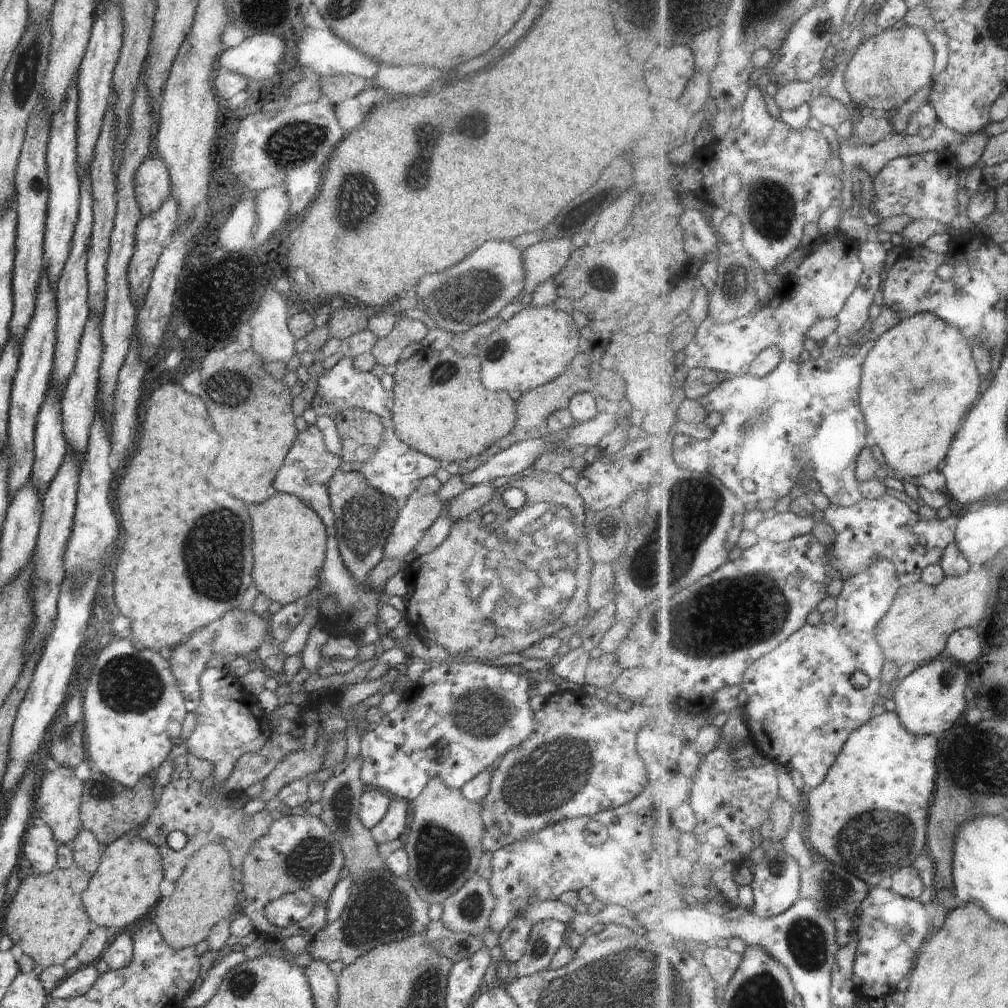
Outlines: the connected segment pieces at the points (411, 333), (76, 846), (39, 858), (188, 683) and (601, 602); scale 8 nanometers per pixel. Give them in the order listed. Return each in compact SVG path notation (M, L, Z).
M402 319L390 331L387 337L380 337L372 347L371 353L376 363L384 368L397 364L402 350L412 342L420 342L426 338L429 328L418 319Z
M84 829L76 836L76 840L73 841L71 847L75 865L90 876L94 875L100 865L104 846L100 845L100 842L90 830Z
M43 822L28 826L24 832L22 845L24 845L24 858L28 859L30 868L35 874L50 873L56 868L60 844Z
M215 625L195 630L190 636L172 648L169 658L171 671L176 678L177 688L184 696L184 705L187 712L194 712L200 703L199 677L207 669L208 661L213 656L212 643L215 637Z
M596 563L590 574L590 592L588 602L591 612L610 606L615 602L614 575L612 565Z

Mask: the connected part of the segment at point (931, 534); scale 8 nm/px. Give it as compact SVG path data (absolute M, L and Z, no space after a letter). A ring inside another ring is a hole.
M888 494L880 500L864 500L854 508L842 508L832 504L824 511L826 523L830 522L838 532L836 556L840 562L837 569L842 570L842 578L850 578L872 566L872 558L890 558L896 563L899 577L904 585L915 585L923 580L923 572L932 565L940 565L947 548L957 542L957 530L961 518L951 516L947 519L934 517L931 520L914 512L912 506ZM874 536L874 540L872 540Z

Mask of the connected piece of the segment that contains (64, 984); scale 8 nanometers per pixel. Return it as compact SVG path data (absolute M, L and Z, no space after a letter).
M95 964L86 965L70 972L48 997L53 999L74 999L83 996L96 984L99 973Z

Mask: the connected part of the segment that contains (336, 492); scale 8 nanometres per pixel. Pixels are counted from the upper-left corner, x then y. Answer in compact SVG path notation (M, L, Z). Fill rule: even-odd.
M336 471L330 479L328 488L342 560L350 576L357 583L365 584L368 572L384 558L385 542L390 537L402 505L390 496L374 490L356 471Z

